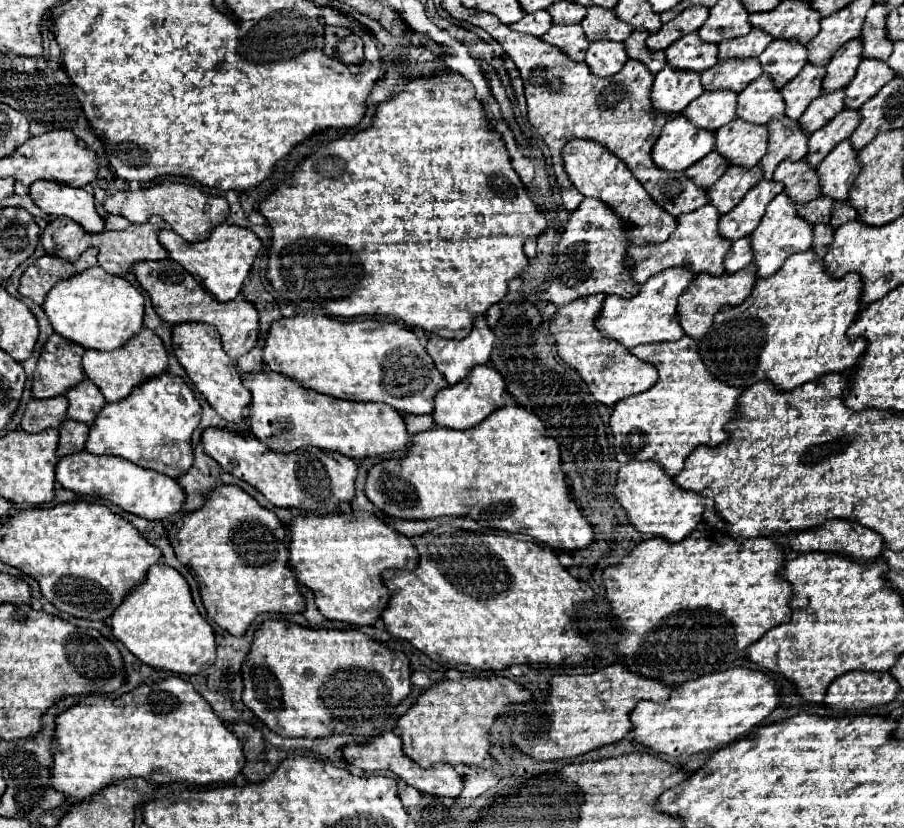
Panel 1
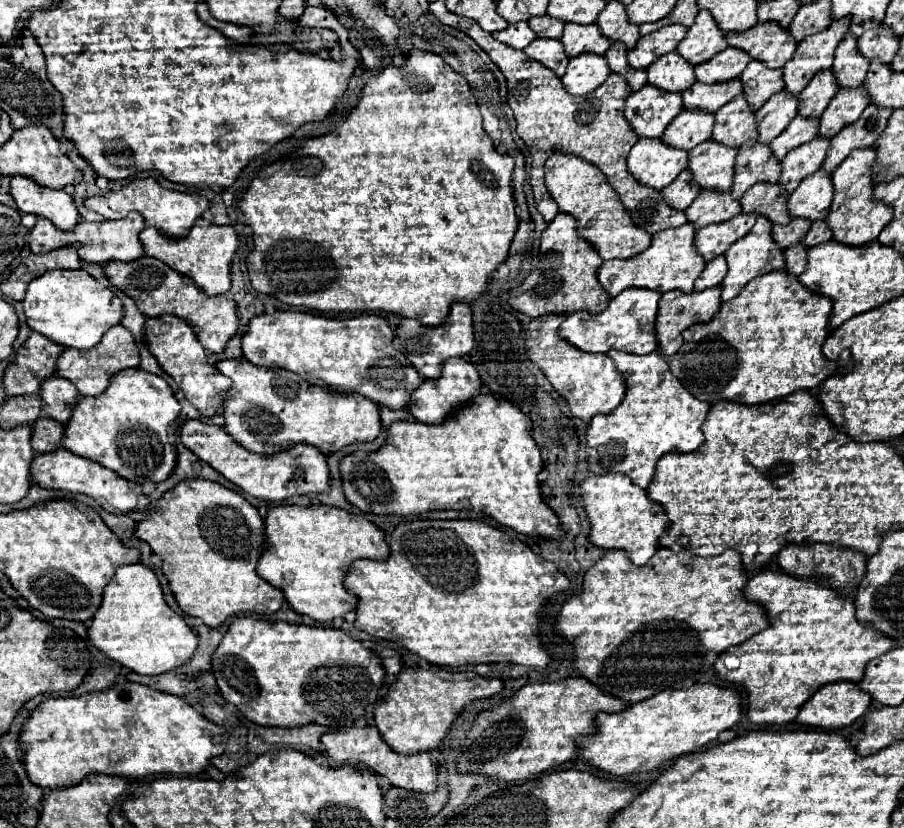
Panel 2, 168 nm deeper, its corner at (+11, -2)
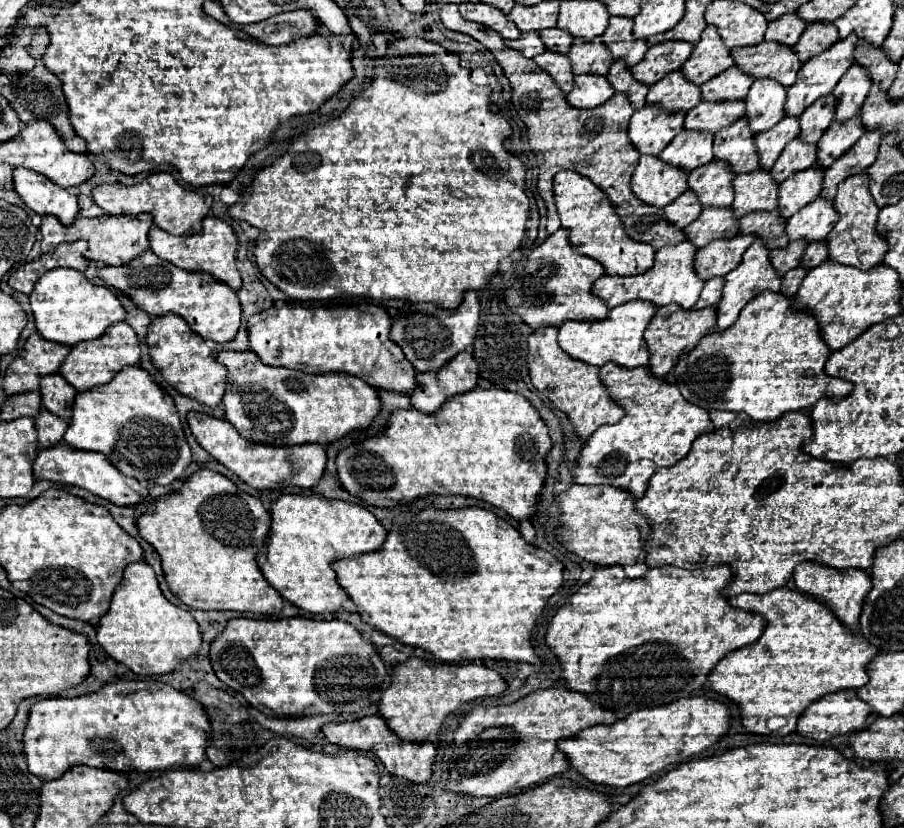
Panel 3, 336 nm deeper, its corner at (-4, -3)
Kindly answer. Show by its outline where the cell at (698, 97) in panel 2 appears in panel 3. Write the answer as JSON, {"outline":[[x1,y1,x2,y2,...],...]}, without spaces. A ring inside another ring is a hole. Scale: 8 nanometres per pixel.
{"outline":[[701,101,691,111,687,111,685,127,717,133,719,129,731,125,735,119,745,115,745,101]]}

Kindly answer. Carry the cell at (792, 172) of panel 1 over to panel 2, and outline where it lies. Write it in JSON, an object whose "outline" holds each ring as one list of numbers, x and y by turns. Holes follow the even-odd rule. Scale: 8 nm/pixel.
{"outline":[[756,184,740,198,744,214,766,216,772,224,788,224,792,218,786,212,786,190,778,184]]}

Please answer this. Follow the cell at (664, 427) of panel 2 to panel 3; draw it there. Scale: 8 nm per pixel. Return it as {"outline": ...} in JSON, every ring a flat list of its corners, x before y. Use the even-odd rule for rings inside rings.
{"outline":[[607,363,601,367,601,379,607,383,611,397,625,407,625,417,615,425,599,427,599,431,587,439,577,461,579,467,573,471,575,483,615,485,641,499,649,487,651,475,683,459,699,435,713,431,713,423,703,407,689,403,681,395,677,383,655,377,649,365,627,369,617,363]]}

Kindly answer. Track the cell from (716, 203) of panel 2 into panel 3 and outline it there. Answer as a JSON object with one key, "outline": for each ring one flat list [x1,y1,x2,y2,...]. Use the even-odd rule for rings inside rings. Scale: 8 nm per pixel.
{"outline":[[705,207,685,231,687,239,695,241,697,247,703,247,713,239,735,237,739,233,739,217,731,207]]}

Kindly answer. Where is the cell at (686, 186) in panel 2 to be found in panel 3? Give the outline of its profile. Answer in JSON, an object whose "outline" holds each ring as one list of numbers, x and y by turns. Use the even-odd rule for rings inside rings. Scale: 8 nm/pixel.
{"outline":[[687,189,683,195,679,195,679,199,675,199,675,203,669,203,667,207,663,207,665,217,675,223,677,227,687,227,691,221,697,219,697,215,701,213,703,205,699,203,695,191]]}

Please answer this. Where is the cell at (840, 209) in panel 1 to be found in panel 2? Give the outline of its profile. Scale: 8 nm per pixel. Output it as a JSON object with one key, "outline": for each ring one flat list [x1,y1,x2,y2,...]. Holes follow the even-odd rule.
{"outline":[[816,222,816,224,810,226,810,230,808,230,808,234,804,236,802,244,804,244,804,248,814,248,816,244,826,242,826,240,830,240,830,238,832,238,832,232,830,232,830,228,826,226,826,222]]}

